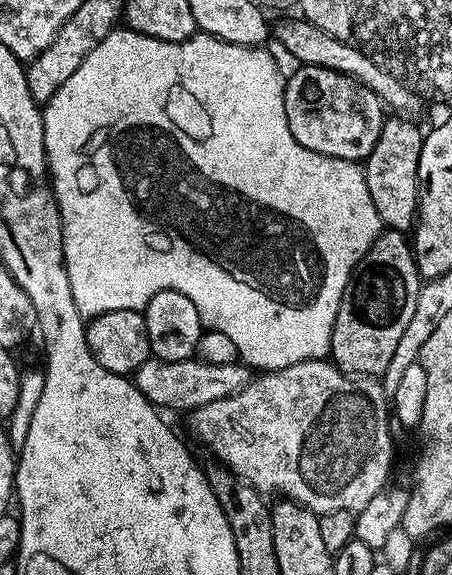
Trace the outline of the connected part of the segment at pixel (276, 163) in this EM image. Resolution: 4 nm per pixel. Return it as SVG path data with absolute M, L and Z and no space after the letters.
M118 28L111 31L93 49L91 56L87 56L87 60L83 60L83 64L79 64L79 68L75 68L75 72L68 78L67 84L63 84L63 88L59 88L59 92L55 92L55 96L51 96L51 100L44 103L45 161L51 175L53 194L57 197L57 207L61 213L67 280L71 280L71 296L75 296L75 304L79 308L82 318L88 320L99 316L103 312L115 312L116 310L144 311L145 305L151 300L151 296L155 296L159 292L164 290L183 292L183 296L187 296L187 300L191 300L191 304L195 304L195 312L199 312L199 320L202 327L205 330L225 333L234 342L238 359L254 371L282 370L291 364L299 364L312 358L320 358L322 360L329 358L331 332L335 324L335 316L339 312L339 304L343 300L345 285L349 283L349 278L359 264L359 260L371 248L371 244L379 237L383 227L379 212L375 212L375 204L371 200L371 192L367 192L367 180L365 179L365 171L361 162L352 162L342 158L323 156L319 152L311 152L311 148L303 148L303 144L299 144L299 140L295 140L295 136L291 136L291 128L287 124L287 112L285 111L286 81L286 75L284 73L281 75L281 70L277 67L276 60L261 46L231 44L230 42L219 40L210 34L202 34L200 32L182 42L161 42L157 38L137 34L134 30L128 28Z

